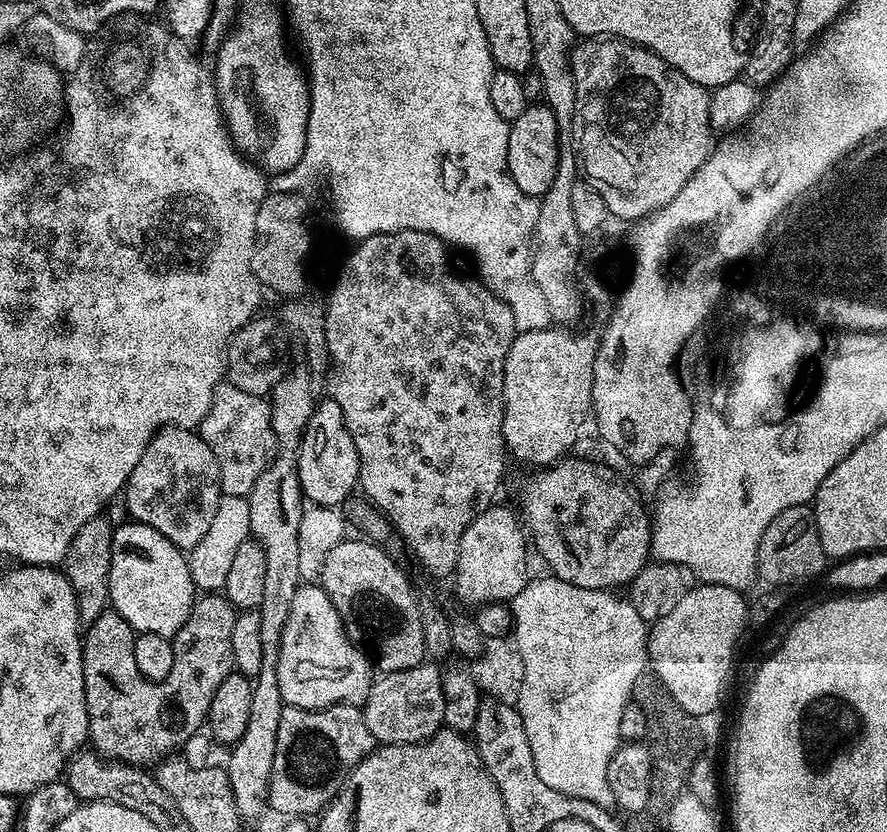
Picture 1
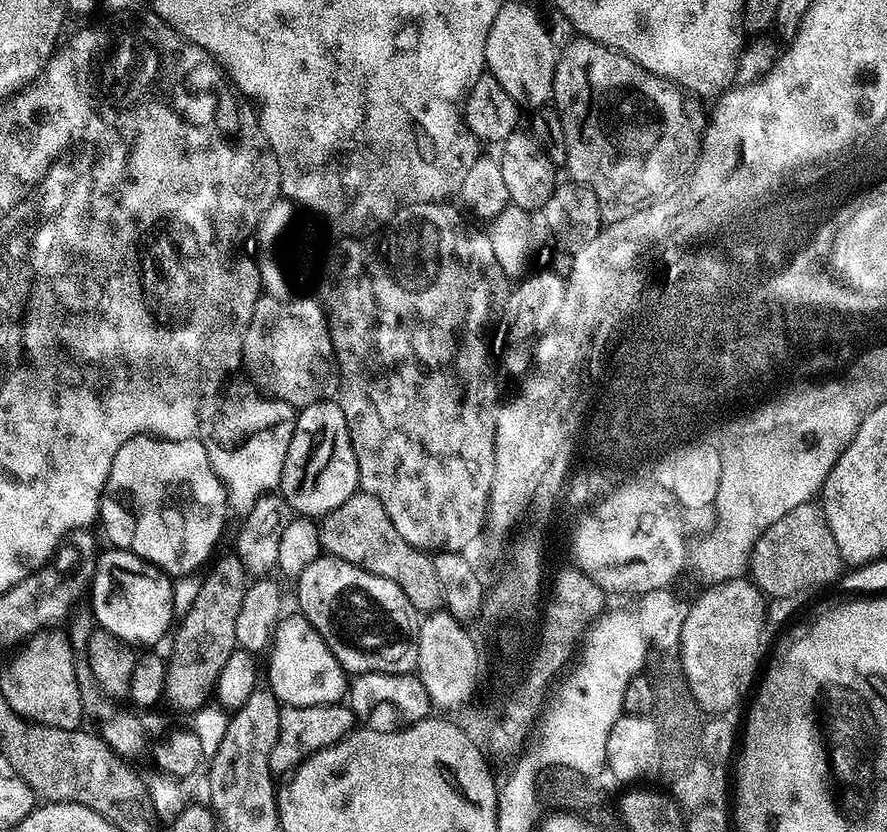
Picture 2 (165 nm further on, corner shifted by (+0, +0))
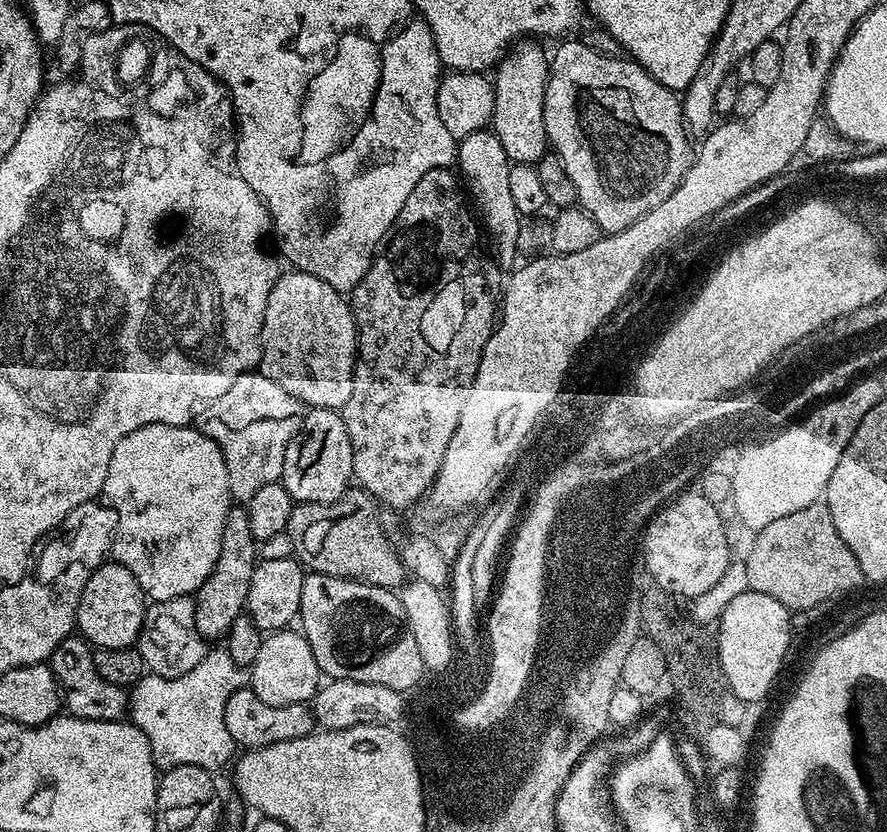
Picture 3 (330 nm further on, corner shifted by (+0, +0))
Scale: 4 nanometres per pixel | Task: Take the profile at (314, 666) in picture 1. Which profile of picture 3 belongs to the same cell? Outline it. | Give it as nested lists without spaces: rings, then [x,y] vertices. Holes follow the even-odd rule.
[[[281,630],[265,635],[260,642],[258,658],[250,666],[252,681],[250,687],[259,700],[266,706],[290,706],[291,704],[308,704],[322,687],[322,673],[314,654],[310,650],[310,642],[304,637],[303,631]]]

